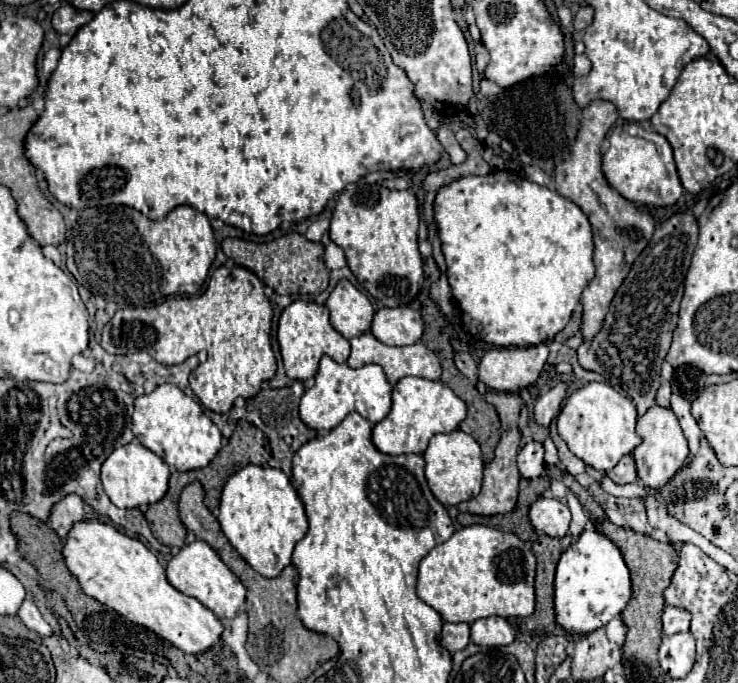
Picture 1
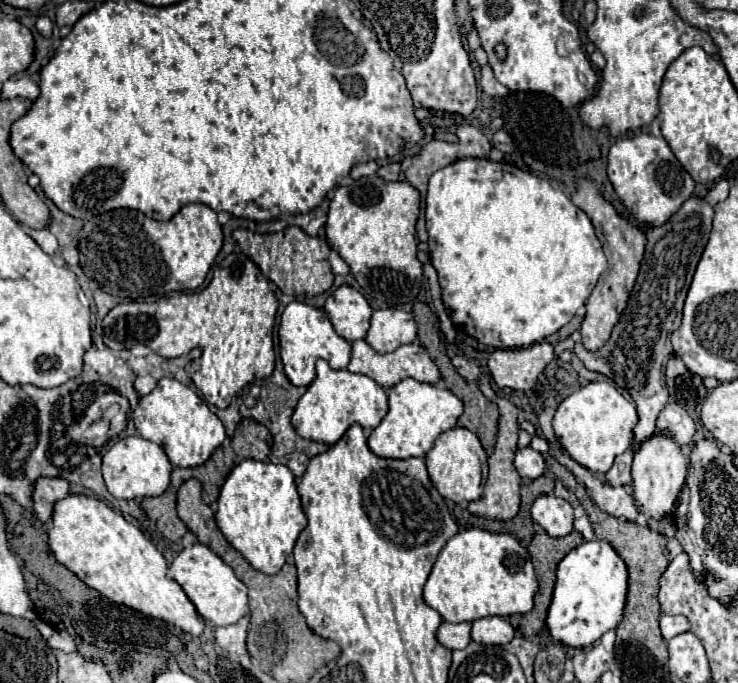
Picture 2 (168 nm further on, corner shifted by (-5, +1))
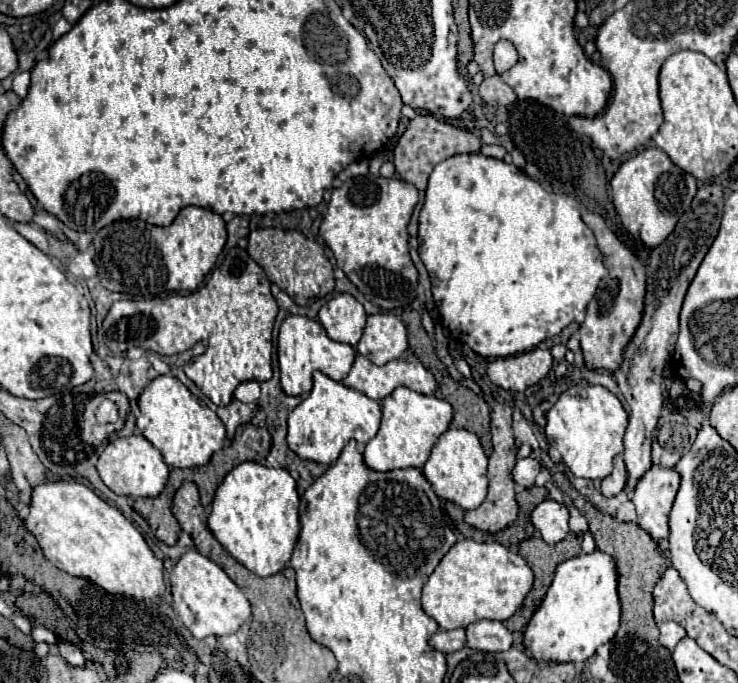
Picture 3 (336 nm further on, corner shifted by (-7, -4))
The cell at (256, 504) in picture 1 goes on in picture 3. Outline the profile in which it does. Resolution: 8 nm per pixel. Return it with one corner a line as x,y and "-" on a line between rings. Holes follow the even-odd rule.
242,462
226,474
218,486
208,528
216,540
248,570
258,576
272,576
280,572
298,542
298,490
294,478
284,468
266,468
256,462

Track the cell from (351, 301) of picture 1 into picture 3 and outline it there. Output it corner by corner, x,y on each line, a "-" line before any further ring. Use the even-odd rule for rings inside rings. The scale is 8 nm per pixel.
336,294
320,308
318,322
324,326
332,340
356,348
364,334
366,312
352,294

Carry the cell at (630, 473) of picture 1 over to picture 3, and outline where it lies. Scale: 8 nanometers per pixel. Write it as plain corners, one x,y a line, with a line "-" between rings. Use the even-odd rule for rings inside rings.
618,454
614,458
614,470
612,470
612,474
608,474
602,480
602,488
600,490
602,490
604,496
616,496
626,488
626,482
628,482
628,470
626,470
622,454

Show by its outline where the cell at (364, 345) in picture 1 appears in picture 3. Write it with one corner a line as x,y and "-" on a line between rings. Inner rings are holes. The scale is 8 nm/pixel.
406,350
400,358
384,364
384,366
376,366
372,364
366,356
358,354
354,364
352,364
352,370
348,372
348,376
342,380
344,386
350,386
350,388
356,388
360,392
364,392
366,396
374,398
374,400
384,400
390,392
394,392
398,386
406,386
410,390
416,390
420,394
434,394
436,390
436,380
432,376
432,372
428,372
422,362
414,356
412,350

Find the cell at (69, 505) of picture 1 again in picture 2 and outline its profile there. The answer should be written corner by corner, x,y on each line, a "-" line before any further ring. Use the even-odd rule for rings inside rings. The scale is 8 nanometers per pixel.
38,477
34,481
32,501
34,501
34,513
36,517
48,525
52,519
52,505
58,499
64,499
70,493
68,481
62,477

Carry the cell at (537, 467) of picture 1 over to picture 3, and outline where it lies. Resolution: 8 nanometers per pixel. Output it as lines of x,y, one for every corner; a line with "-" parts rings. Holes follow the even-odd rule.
520,458
512,470
512,476
514,476
514,482
516,482
516,488
518,490
524,490
524,488
532,488
534,486
534,480
538,476
538,472
542,470
540,462
536,458

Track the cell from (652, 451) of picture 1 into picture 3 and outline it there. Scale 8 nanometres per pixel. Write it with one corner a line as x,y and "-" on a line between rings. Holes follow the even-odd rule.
652,466
640,480
638,486
634,488
632,494
632,502
636,506
638,512
638,524
654,538
654,540
662,540
668,538
668,514
672,510
676,492
680,488
680,474
670,468
670,470
662,470
662,466

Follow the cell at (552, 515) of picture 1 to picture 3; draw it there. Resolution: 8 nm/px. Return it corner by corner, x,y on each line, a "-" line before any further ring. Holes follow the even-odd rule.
544,500
532,510
532,524
536,532
542,536
546,544
556,544
566,538
568,534
568,508
564,504
558,504
556,500

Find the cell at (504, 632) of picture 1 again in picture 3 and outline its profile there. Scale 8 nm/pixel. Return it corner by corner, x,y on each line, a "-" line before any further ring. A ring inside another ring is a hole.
478,620
466,628
466,644
482,652
504,652
512,646
512,632
498,620

